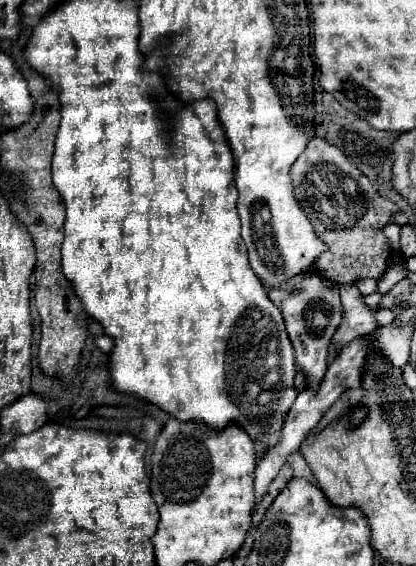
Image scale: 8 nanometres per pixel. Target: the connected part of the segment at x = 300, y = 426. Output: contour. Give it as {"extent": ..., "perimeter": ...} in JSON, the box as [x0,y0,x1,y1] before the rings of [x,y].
{"extent":[254,340,366,504],"perimeter":[[[352,340],[348,346],[342,348],[342,352],[340,352],[340,354],[334,358],[334,362],[328,366],[322,384],[318,384],[316,390],[306,388],[304,392],[298,394],[294,406],[290,408],[290,412],[288,412],[288,416],[286,416],[286,420],[284,420],[284,424],[282,424],[278,442],[276,442],[274,446],[270,446],[270,448],[266,450],[266,454],[258,460],[256,478],[254,478],[256,504],[262,502],[264,494],[268,492],[268,486],[270,486],[270,482],[276,478],[278,470],[284,466],[284,462],[290,458],[290,454],[292,454],[294,450],[300,450],[302,438],[304,438],[310,430],[314,430],[314,428],[318,426],[318,422],[322,420],[324,412],[340,398],[340,394],[342,394],[344,390],[348,390],[348,388],[358,388],[358,386],[360,386],[360,368],[362,368],[362,364],[364,364],[364,354],[366,354],[366,352],[362,352],[360,342],[358,342],[358,340]]]}

